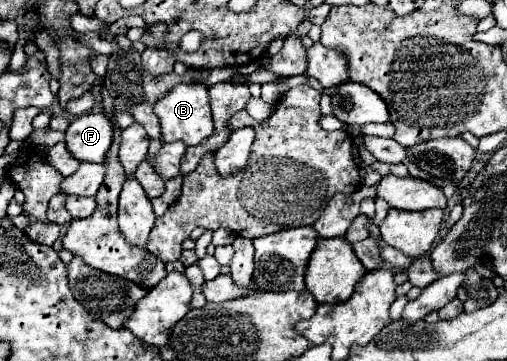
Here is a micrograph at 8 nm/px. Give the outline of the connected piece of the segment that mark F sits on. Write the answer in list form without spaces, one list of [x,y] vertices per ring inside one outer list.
[[[102,113],[76,117],[66,129],[66,147],[78,161],[104,163],[114,139],[114,121]]]

